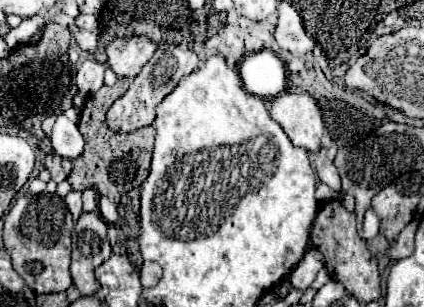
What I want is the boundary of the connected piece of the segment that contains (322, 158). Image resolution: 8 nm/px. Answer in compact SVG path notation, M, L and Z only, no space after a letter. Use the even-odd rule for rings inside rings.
M319 151L319 155L317 155L317 159L315 159L315 169L317 169L319 179L321 179L325 185L329 185L333 191L341 193L339 171L337 171L337 167L333 165L333 161L329 161L327 155L323 155L321 151Z

